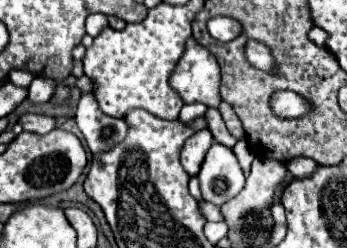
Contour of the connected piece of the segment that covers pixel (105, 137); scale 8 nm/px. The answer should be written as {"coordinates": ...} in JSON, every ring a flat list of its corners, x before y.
{"coordinates":[[92,92,82,94,76,110,76,124,84,134,92,154,108,152,112,146,120,144,128,132,128,126,122,118,110,118,108,114,100,112]]}

